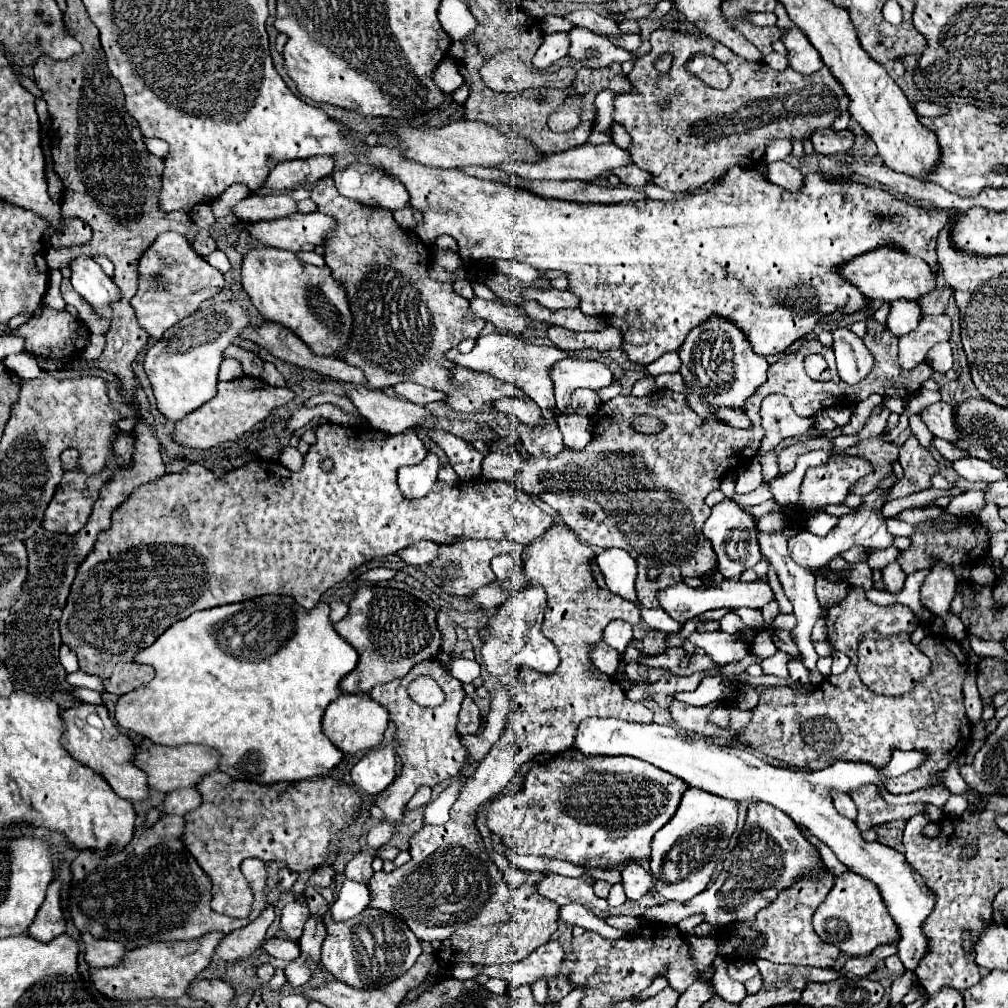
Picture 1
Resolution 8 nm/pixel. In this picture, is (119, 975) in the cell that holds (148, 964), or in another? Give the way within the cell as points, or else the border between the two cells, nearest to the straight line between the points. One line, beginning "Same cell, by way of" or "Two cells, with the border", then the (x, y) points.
Same cell, by way of (133, 968)

